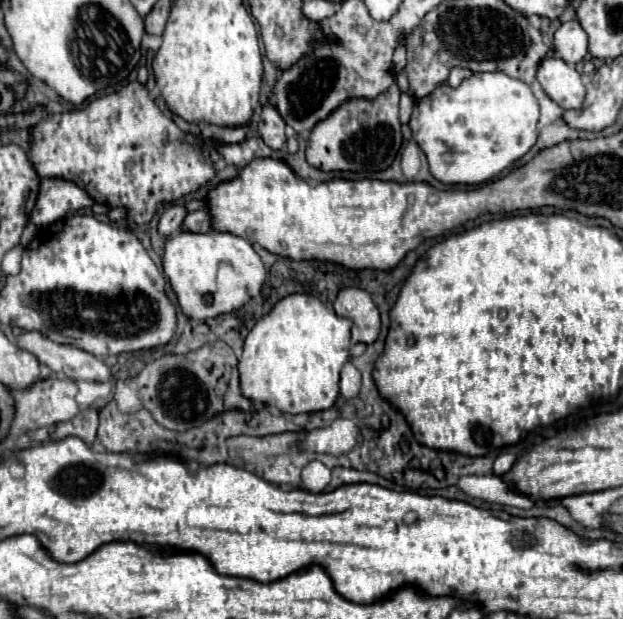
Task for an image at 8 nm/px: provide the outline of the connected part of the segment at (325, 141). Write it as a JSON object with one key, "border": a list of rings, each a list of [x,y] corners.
{"border":[[[392,84],[374,100],[352,98],[334,110],[326,120],[316,124],[306,144],[306,160],[310,166],[324,172],[382,172],[386,170],[400,146],[402,132],[398,120],[400,90]]]}

